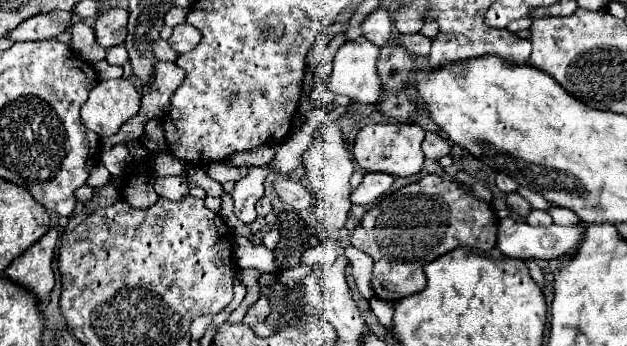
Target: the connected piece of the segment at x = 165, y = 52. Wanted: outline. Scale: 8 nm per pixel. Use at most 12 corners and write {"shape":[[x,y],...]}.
{"shape":[[167,40],[155,42],[155,56],[163,62],[175,62],[179,54]]}

